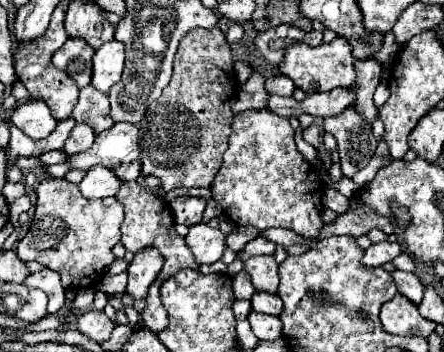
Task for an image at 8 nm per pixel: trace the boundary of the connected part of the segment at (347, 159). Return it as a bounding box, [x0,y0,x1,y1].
[323,107,377,177]

